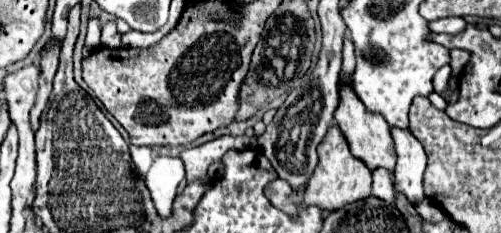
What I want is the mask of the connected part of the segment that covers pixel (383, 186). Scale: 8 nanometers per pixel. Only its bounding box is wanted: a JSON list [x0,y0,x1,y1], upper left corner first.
[373,168,395,204]

